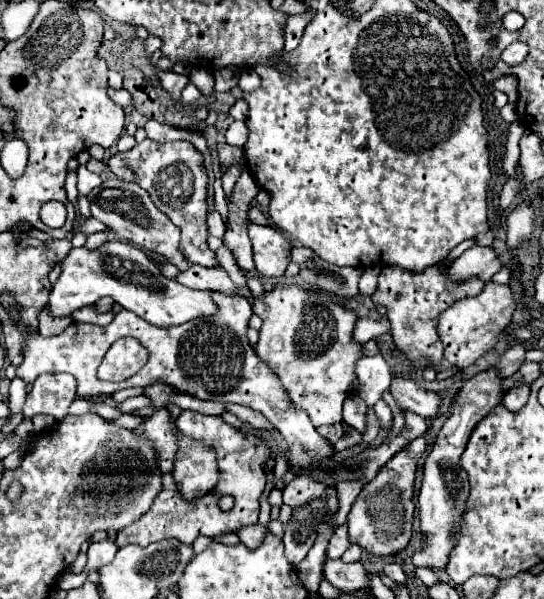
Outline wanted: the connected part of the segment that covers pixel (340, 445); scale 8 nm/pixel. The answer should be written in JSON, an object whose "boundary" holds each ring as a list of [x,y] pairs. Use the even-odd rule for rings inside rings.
{"boundary":[[[355,430],[355,436],[353,434],[345,434],[345,436],[341,436],[339,440],[337,440],[337,444],[335,444],[335,450],[337,452],[341,452],[341,450],[347,450],[347,448],[353,448],[353,446],[357,446],[359,442],[361,442],[361,432],[357,432]]]}

